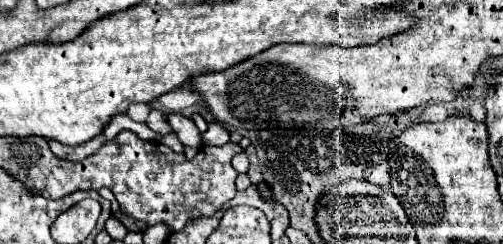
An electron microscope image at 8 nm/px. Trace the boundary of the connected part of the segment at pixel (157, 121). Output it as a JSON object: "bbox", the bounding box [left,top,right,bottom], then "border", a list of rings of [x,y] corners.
{"bbox":[145,109,171,135],"border":[[[155,109],[149,113],[149,117],[147,117],[145,125],[147,125],[149,129],[153,129],[155,133],[159,133],[159,135],[171,133],[171,127],[169,127],[169,125],[167,125],[167,121],[165,121],[165,113],[155,111]]]}

